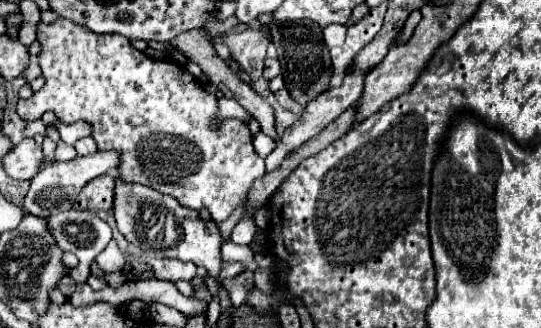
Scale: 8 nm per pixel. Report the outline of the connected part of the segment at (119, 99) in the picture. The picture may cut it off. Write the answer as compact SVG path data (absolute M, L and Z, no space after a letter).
M56 20L54 24L38 24L38 40L42 44L42 52L40 52L40 66L42 66L42 72L44 72L44 78L46 78L46 84L34 92L28 100L18 100L18 114L24 118L24 120L38 120L44 112L52 110L62 122L78 122L78 120L86 120L94 126L94 134L92 138L96 140L98 148L100 150L120 150L122 152L122 162L118 166L118 174L128 180L128 182L140 182L140 184L146 184L154 190L160 190L164 194L170 194L174 196L182 206L188 206L192 210L208 210L212 220L214 222L222 222L230 216L230 212L238 206L242 206L252 182L258 178L258 176L264 176L264 160L256 154L254 146L252 146L252 136L250 136L250 130L246 128L246 124L238 122L238 120L226 120L222 122L220 128L212 130L210 128L210 122L216 118L216 96L214 94L206 94L204 88L198 84L198 80L180 64L174 64L174 62L168 62L168 60L156 60L156 58L150 58L146 56L144 52L136 50L130 40L126 36L100 36L100 34L94 34L92 30L72 22L72 20Z

